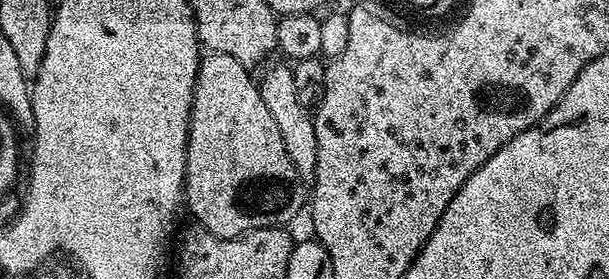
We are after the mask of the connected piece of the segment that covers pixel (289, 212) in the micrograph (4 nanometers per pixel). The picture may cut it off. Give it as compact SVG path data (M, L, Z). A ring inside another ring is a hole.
M208 53L199 63L197 80L195 81L195 91L191 101L191 119L187 129L187 159L185 160L185 180L183 181L183 196L185 206L191 209L191 214L198 225L203 226L209 233L218 238L240 238L243 234L251 230L263 230L267 226L286 227L287 222L291 222L299 213L305 210L305 194L299 191L301 179L299 173L293 168L293 160L289 160L289 152L285 152L285 144L281 141L281 132L277 128L277 120L269 113L269 108L265 108L265 100L261 100L256 79L251 79L252 71L246 66L242 66L233 56L224 54Z

